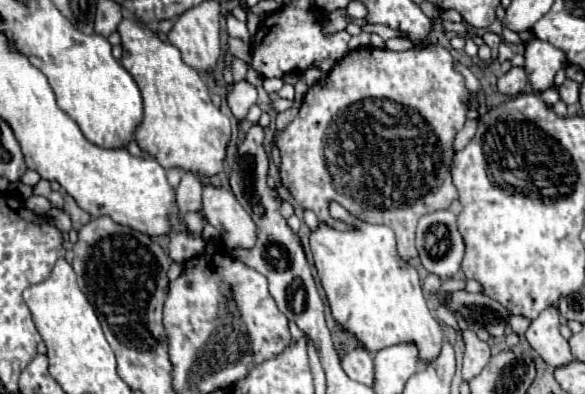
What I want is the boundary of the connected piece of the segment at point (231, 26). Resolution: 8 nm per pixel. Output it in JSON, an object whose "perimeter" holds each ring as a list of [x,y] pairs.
{"perimeter":[[[228,16],[228,36],[240,38],[240,40],[244,40],[246,44],[250,44],[250,40],[252,40],[252,34],[248,32],[246,24],[238,22],[234,16]]]}

